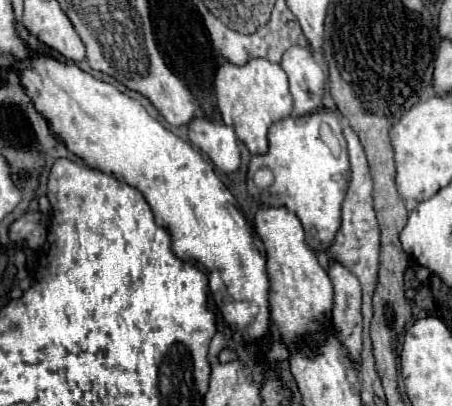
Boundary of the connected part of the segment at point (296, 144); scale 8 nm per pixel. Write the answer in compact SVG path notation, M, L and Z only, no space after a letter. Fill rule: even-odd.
M321 106L319 110L303 116L291 116L291 118L281 118L269 128L269 150L267 154L257 154L249 162L249 172L247 172L247 188L249 194L259 200L263 206L285 206L291 212L295 212L305 228L307 234L307 244L313 250L325 250L333 242L333 234L337 232L337 226L341 224L341 202L345 198L347 182L349 182L349 160L347 160L347 144L341 132L339 116ZM259 168L273 168L273 184L265 190L257 188L253 182L253 174Z

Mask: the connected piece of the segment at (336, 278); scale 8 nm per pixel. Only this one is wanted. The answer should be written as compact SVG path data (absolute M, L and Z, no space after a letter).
M331 260L327 274L335 292L331 322L355 360L361 352L361 284L343 264L335 260Z

